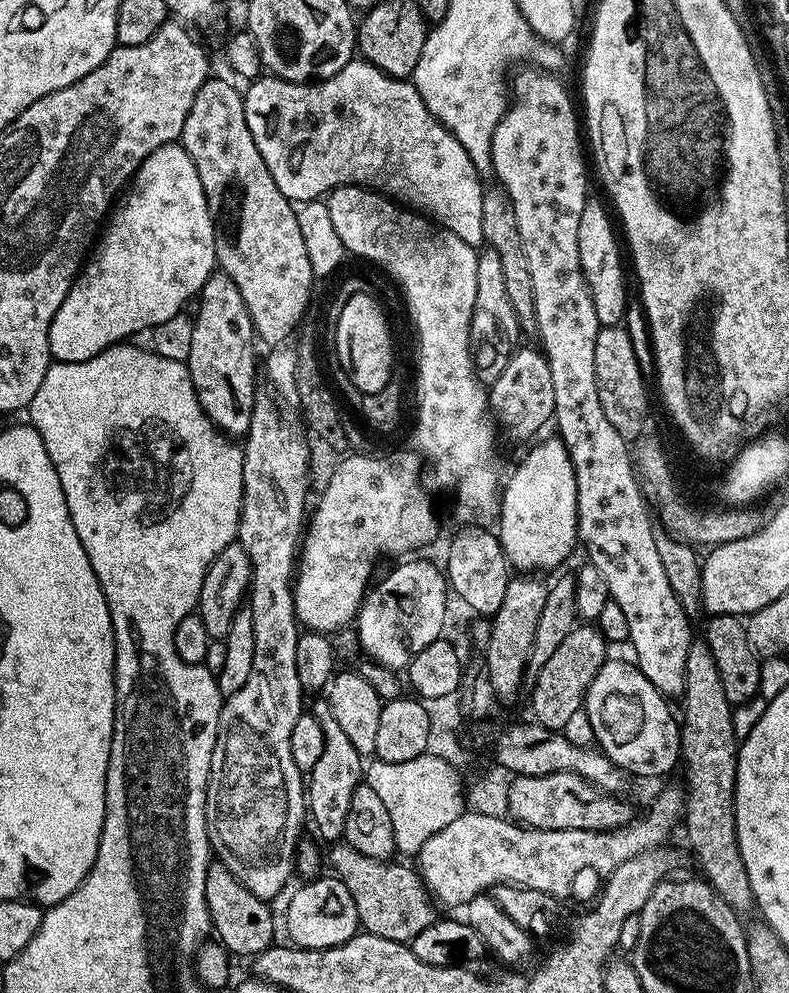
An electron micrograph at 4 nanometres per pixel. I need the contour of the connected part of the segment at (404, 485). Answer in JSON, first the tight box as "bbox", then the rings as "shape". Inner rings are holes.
{"bbox":[292,450,440,634],"shape":[[[409,450],[401,456],[352,455],[345,455],[341,459],[345,460],[333,470],[316,509],[313,512],[311,509],[310,519],[298,548],[292,601],[296,607],[297,621],[310,632],[333,634],[343,624],[351,625],[373,579],[372,563],[376,556],[403,557],[405,554],[415,553],[412,551],[426,547],[440,528],[436,512],[432,509],[432,500],[420,485],[421,461],[415,451]]]}

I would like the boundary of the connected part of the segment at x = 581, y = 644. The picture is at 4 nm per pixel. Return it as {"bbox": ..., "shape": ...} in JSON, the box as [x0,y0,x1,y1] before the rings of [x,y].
{"bbox":[530,624,608,732],"shape":[[[580,624],[572,628],[570,634],[562,640],[558,649],[550,654],[545,665],[533,677],[530,708],[532,710],[531,719],[535,723],[552,731],[562,732],[564,730],[568,720],[581,711],[584,695],[594,674],[607,660],[606,647],[608,647],[608,642],[597,627]]]}

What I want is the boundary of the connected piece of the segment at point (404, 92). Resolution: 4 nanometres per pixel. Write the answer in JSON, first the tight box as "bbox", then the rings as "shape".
{"bbox":[242,58,486,249],"shape":[[[354,58],[346,66],[342,66],[338,74],[334,74],[328,80],[295,84],[271,74],[261,74],[247,86],[249,88],[245,87],[242,92],[246,110],[246,126],[250,134],[254,134],[254,146],[258,146],[258,154],[262,154],[262,162],[266,162],[274,178],[274,186],[278,186],[278,190],[282,190],[282,194],[288,200],[293,202],[318,200],[332,189],[341,188],[343,184],[359,184],[362,188],[371,188],[427,216],[429,220],[450,230],[450,234],[458,234],[458,238],[462,238],[462,242],[466,242],[471,248],[479,249],[485,243],[482,232],[482,204],[486,188],[485,185],[480,185],[481,173],[477,172],[474,162],[470,162],[470,156],[466,154],[466,150],[462,150],[462,144],[445,130],[436,116],[430,114],[430,110],[426,110],[426,102],[422,102],[418,90],[408,80],[387,76],[385,72],[368,64],[363,58]]]}

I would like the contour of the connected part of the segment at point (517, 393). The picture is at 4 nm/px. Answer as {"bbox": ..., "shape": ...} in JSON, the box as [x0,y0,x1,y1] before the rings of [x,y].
{"bbox":[487,347,556,441],"shape":[[[517,347],[510,362],[506,362],[506,370],[502,370],[502,374],[498,374],[496,381],[487,389],[487,394],[491,415],[498,421],[501,429],[508,428],[509,438],[531,441],[533,439],[531,436],[547,420],[549,423],[555,417],[556,399],[548,359],[545,358],[543,351],[537,350],[535,347],[533,347],[534,349],[524,347]]]}

